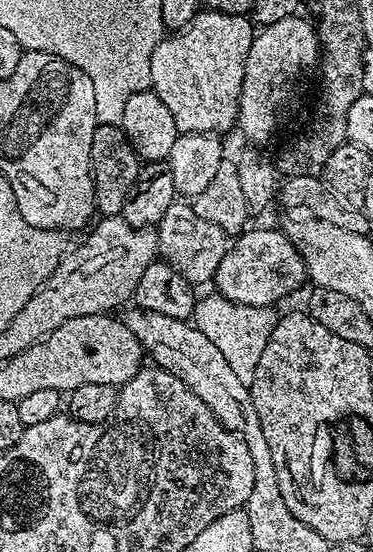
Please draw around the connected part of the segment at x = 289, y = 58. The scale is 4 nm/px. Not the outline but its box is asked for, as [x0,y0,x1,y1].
[236,17,323,145]

